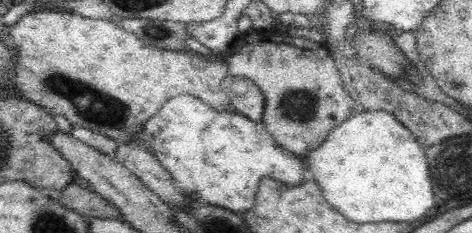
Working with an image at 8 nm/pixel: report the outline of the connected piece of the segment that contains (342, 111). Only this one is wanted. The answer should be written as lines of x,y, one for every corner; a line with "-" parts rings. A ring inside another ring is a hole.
240,34
225,55
228,62
228,74
252,80
261,89
265,97
262,121
265,123
267,132
285,150
294,152
302,159
314,148
317,148
338,124
361,111
360,105
350,97
344,86
343,77
335,65
336,55
333,55
325,44
315,41
309,43
313,48
291,46
291,42
285,44
261,42
261,38
241,44

